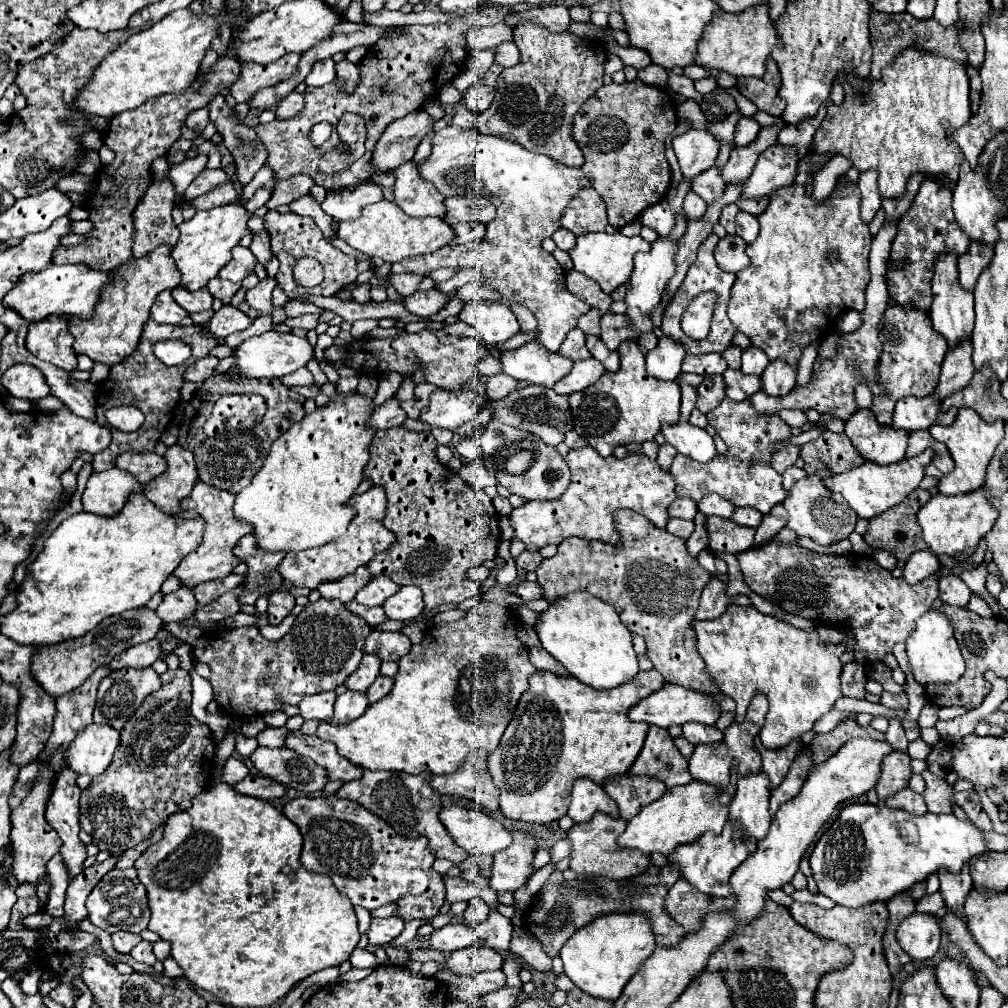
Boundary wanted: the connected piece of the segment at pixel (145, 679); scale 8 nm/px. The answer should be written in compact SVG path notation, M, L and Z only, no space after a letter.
M122 668L122 670L112 672L110 676L106 676L100 682L98 702L94 708L94 722L96 724L108 724L108 726L120 730L130 720L130 716L134 716L134 712L140 708L144 698L148 694L156 692L158 688L160 688L160 676L152 668L142 668L142 670Z

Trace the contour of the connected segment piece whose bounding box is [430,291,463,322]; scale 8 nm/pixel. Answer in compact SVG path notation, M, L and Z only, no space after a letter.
M456 291L453 292L454 296L451 301L446 305L446 307L442 308L437 315L433 315L430 317L432 321L443 322L449 316L458 316L460 311L463 308L463 304L461 303L458 296L456 296Z

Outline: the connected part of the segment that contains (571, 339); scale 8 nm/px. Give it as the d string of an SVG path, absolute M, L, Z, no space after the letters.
M574 328L572 332L568 332L568 336L566 336L566 340L562 342L558 354L570 358L572 362L578 362L578 360L586 360L586 358L590 358L592 354L586 350L586 340L584 340L584 338L586 338L584 332L578 330L578 328Z

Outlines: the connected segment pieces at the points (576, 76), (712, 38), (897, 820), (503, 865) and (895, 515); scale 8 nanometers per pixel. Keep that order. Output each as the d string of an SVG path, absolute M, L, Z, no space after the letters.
M520 20L514 28L514 44L520 50L520 62L512 68L504 68L496 80L496 96L486 112L476 118L476 126L482 134L500 136L510 142L518 142L530 152L546 154L566 166L582 166L584 156L576 142L572 140L572 118L578 108L604 84L604 62L606 62L606 44L590 38L578 38L570 32L554 34L542 24L532 20Z
M766 6L748 8L746 12L742 12L742 16L724 12L720 16L714 16L712 22L706 26L702 44L698 48L696 64L700 64L704 68L714 68L718 72L728 72L728 74L732 74L736 78L740 78L740 76L756 76L756 78L760 78L766 72L766 60L772 56L774 48L778 48L778 34L776 34L776 28L772 26L772 22L768 18L768 8Z
M848 804L842 808L838 820L820 836L810 856L812 878L818 884L818 892L832 898L836 904L858 908L870 902L886 902L892 896L906 892L910 886L924 882L930 874L940 870L960 872L970 858L988 854L984 832L970 820L960 820L954 814L912 816L904 810L890 810L886 804Z
M512 832L512 844L504 852L494 856L490 888L500 896L504 892L516 892L526 884L532 874L532 858L534 858L536 842L530 834Z
M916 488L898 508L870 520L864 540L876 550L888 550L896 560L908 560L914 552L926 550L916 514L930 500L930 492Z

